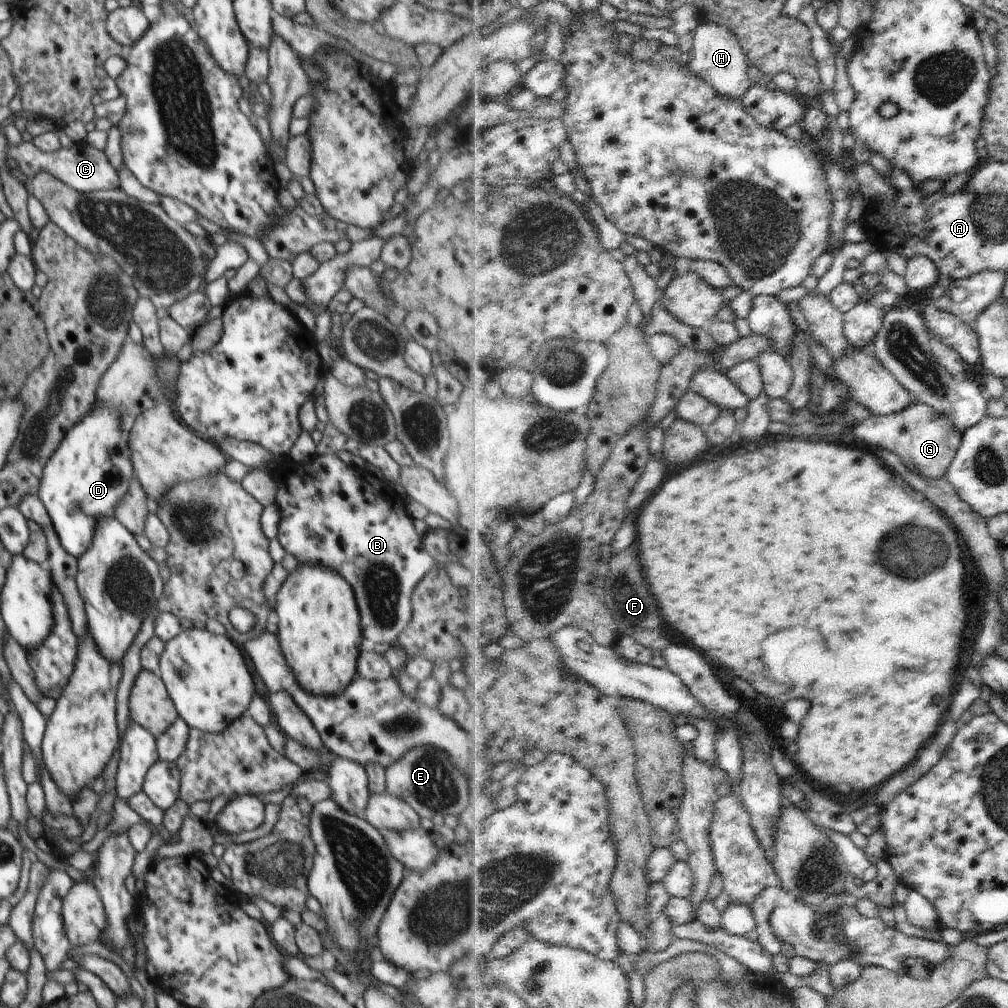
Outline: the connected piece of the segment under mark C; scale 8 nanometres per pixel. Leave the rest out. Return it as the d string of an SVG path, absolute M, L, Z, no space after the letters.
M85 141L73 143L70 148L58 148L54 152L38 150L31 142L21 142L17 146L8 143L8 158L16 161L18 169L28 178L38 176L40 172L48 172L50 176L56 178L80 193L88 194L96 191L120 189L120 179L118 171L110 164L106 154L102 150L97 150Z

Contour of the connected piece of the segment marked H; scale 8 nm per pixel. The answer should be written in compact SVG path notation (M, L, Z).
M702 24L698 28L693 59L689 62L688 68L690 68L690 72L698 74L698 78L704 78L704 82L710 82L710 86L714 86L714 90L718 91L720 98L744 100L746 94L755 86L748 74L750 65L750 58L746 54L746 50L742 48L738 36L728 26Z

